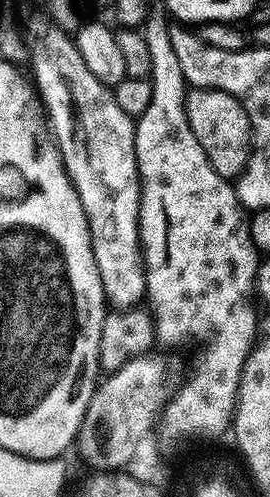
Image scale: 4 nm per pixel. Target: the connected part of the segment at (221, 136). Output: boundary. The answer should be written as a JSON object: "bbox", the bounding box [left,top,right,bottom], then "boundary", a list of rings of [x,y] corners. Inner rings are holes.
{"bbox":[185,87,253,181],"boundary":[[[194,87],[185,96],[187,121],[191,125],[191,133],[203,145],[203,153],[207,153],[207,161],[211,161],[211,169],[219,173],[219,177],[233,181],[245,171],[249,160],[249,152],[253,150],[253,130],[247,109],[231,93],[216,91],[210,87]]]}

